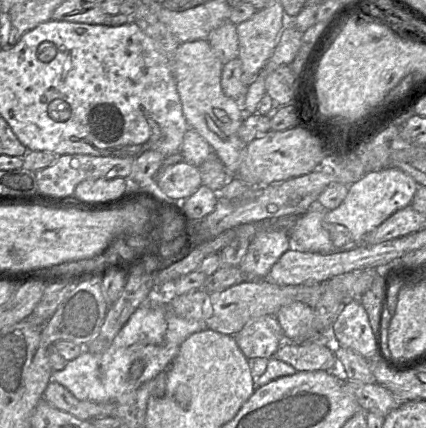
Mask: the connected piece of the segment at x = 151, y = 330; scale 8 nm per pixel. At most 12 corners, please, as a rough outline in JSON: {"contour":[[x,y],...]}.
{"contour":[[147,300],[105,352],[52,371],[80,401],[113,401],[207,327]]}

